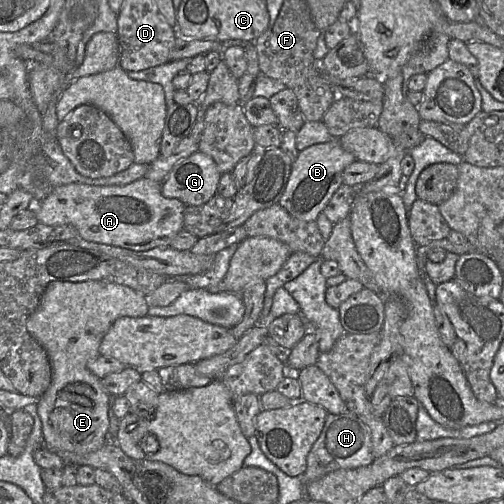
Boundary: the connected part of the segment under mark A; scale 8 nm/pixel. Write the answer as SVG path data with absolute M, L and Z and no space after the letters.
M144 177L124 186L80 183L58 186L30 210L35 213L38 222L48 226L73 226L84 240L138 251L169 247L173 238L184 228L185 207L179 199L164 197L161 183Z

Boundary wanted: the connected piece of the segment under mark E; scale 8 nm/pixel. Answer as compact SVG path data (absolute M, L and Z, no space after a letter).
M52 281L46 286L37 308L27 318L25 324L29 334L46 350L51 363L51 383L36 403L46 449L53 452L70 451L85 454L98 450L106 443L110 426L110 394L102 386L100 378L88 370L87 363L100 356L101 340L116 319L125 316L143 317L148 315L148 310L145 295L115 282Z

